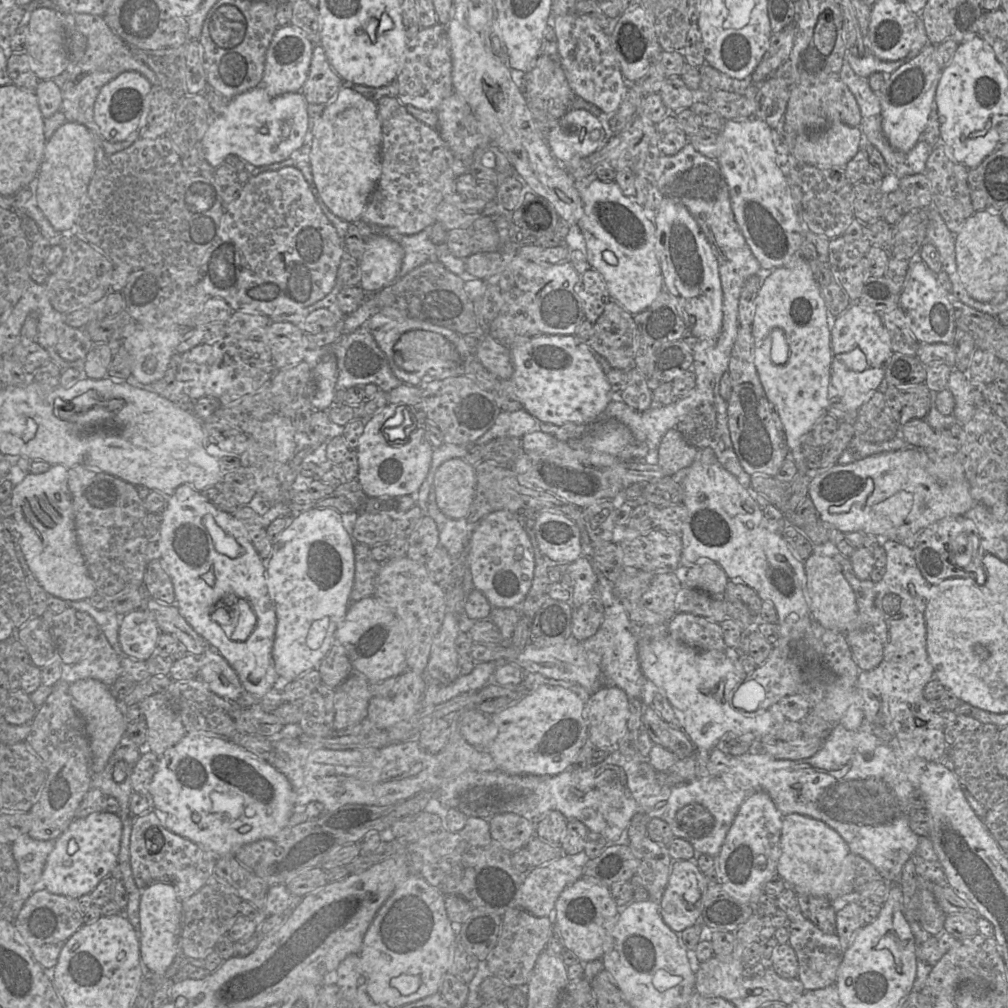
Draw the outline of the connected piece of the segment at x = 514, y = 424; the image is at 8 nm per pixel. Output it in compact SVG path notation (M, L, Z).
M524 409L513 412L501 411L493 426L471 444L484 446L500 437L522 438L529 432L539 431L541 423L543 422L538 421Z

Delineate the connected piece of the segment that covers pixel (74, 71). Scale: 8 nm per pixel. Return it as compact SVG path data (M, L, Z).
M73 14L65 16L66 36L70 30L80 32L87 40L87 48L81 61L67 71L67 80L62 86L62 105L67 122L75 122L86 126L95 139L100 139L106 155L112 155L130 147L139 139L138 131L132 132L121 142L111 143L101 134L94 120L94 104L101 88L125 71L134 71L143 75L152 86L159 86L154 71L137 58L129 47L106 24L102 16L91 14Z

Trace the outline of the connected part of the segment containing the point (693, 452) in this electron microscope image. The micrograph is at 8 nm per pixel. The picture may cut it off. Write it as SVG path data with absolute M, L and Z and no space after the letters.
M670 429L659 445L658 465L667 475L674 475L689 467L698 453L699 449L688 443L678 429Z

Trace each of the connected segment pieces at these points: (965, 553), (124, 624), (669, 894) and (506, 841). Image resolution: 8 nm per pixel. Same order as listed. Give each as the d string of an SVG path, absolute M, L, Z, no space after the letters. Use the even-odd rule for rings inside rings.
M948 516L933 523L915 536L910 547L922 576L930 585L948 578L973 578L978 584L985 582L982 558L986 553L974 522L967 516Z
M137 609L121 616L119 643L130 658L147 661L152 657L160 633L154 616L147 610Z
M696 858L672 862L667 886L659 902L666 925L675 933L699 923L707 879L696 865Z
M516 813L492 815L488 823L494 841L509 853L525 848L535 835L535 822Z

